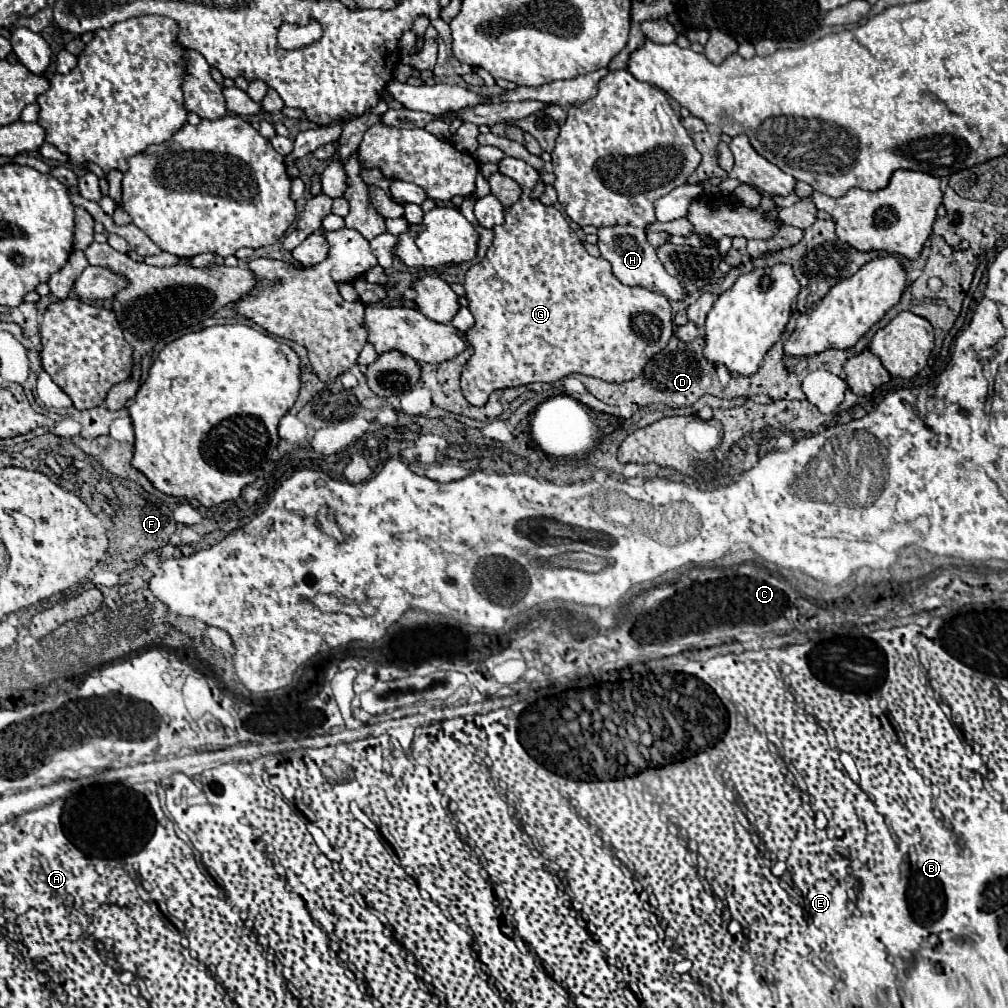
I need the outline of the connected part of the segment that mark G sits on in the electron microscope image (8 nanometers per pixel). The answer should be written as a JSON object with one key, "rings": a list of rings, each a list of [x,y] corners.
{"rings":[[[506,156],[498,162],[498,170],[520,184],[522,196],[506,210],[506,222],[494,226],[494,242],[486,258],[466,272],[464,288],[468,310],[476,320],[466,332],[474,348],[474,354],[462,370],[462,392],[466,400],[472,406],[484,406],[494,390],[534,382],[556,382],[574,372],[618,384],[638,378],[648,360],[662,352],[674,334],[668,298],[644,286],[624,286],[612,274],[610,262],[590,256],[560,210],[532,198],[540,182],[540,174],[532,166]]]}

